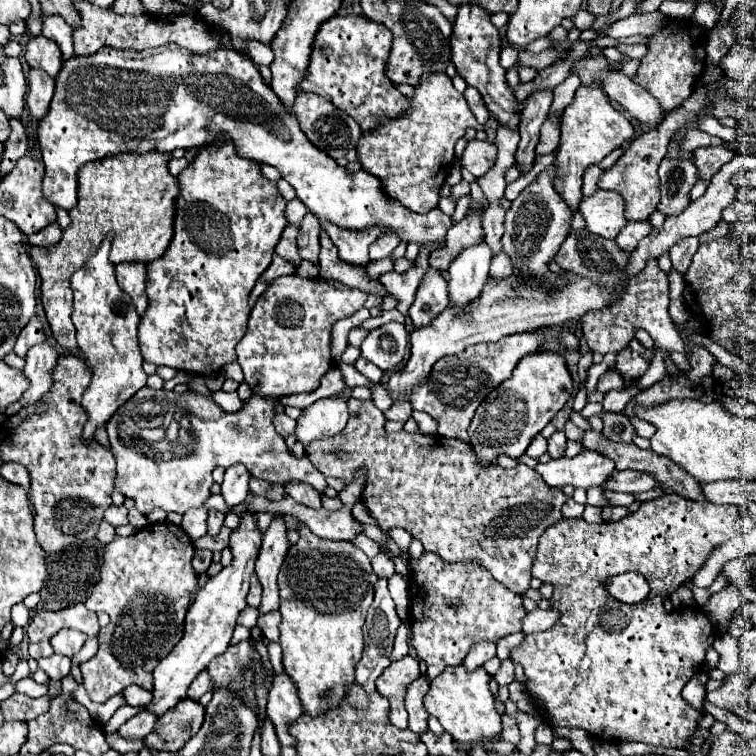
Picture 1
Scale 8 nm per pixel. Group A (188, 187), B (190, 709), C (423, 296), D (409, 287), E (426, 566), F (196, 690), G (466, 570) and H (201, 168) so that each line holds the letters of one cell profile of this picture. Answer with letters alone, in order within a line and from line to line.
A H
B
C
D
E G
F

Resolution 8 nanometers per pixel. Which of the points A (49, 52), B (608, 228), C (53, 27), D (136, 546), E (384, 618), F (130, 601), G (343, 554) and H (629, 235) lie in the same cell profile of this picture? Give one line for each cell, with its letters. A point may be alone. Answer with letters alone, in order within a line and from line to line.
A
B
C
D F
E
G
H

